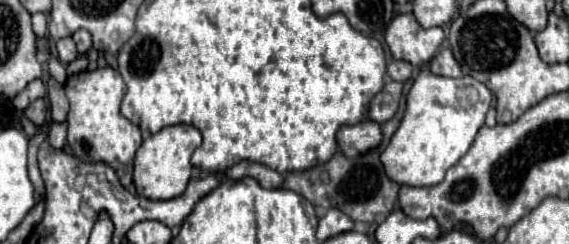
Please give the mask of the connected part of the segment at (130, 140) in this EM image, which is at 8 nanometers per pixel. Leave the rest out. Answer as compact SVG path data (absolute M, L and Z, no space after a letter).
M100 67L96 71L82 71L70 75L64 87L70 99L68 145L72 153L86 163L104 161L116 171L120 183L128 189L132 185L134 153L142 143L142 135L138 125L134 125L120 113L120 101L126 91L122 75L112 67Z

